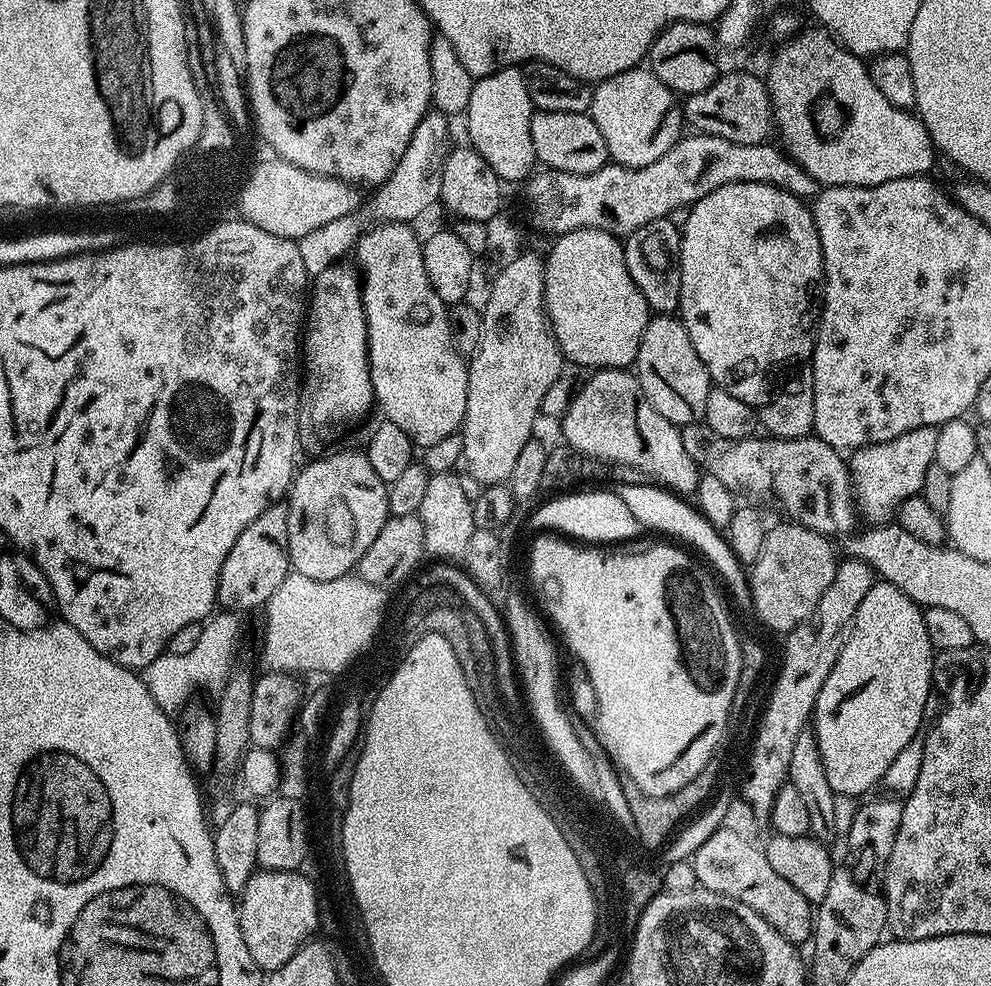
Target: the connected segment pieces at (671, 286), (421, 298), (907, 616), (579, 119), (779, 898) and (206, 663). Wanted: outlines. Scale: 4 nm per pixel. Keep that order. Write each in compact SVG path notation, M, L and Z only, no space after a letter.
M665 218L638 226L638 230L634 230L623 241L626 270L630 270L634 286L642 290L642 298L646 298L649 309L656 314L672 314L680 306L680 234L681 229Z
M390 221L383 224L375 224L361 234L354 249L355 263L362 273L362 287L360 290L360 303L364 305L364 321L368 327L368 369L372 379L372 395L378 408L381 408L383 419L394 422L412 439L417 449L423 450L434 446L434 442L442 442L442 438L450 438L457 435L463 429L466 418L466 390L468 389L468 364L465 357L454 346L454 338L450 334L450 322L448 321L449 305L438 298L434 286L430 286L430 278L426 278L426 266L424 265L424 245L421 237L416 237L416 232L411 223Z
M873 583L870 594L862 598L847 629L834 670L830 670L826 682L822 682L822 690L818 690L814 709L816 741L832 791L857 798L871 793L871 788L881 783L894 758L921 731L920 723L924 724L926 720L926 702L933 692L934 649L930 634L926 634L921 605L902 594L898 586Z
M533 111L530 138L534 141L534 154L545 169L566 174L590 174L609 163L606 142L594 126L591 115L579 112Z
M726 826L717 827L720 829L710 833L697 846L696 853L691 853L690 859L694 866L697 885L705 888L707 892L717 892L726 898L734 898L738 902L742 902L742 906L750 906L750 910L754 910L754 914L766 918L766 922L770 922L770 926L774 926L774 930L778 930L778 934L782 934L782 938L786 938L797 946L803 946L804 943L807 945L813 935L813 905L809 904L806 898L802 898L802 894L798 894L798 890L794 890L794 886L790 886L790 882L786 882L786 878L781 878L772 869L770 862L766 862L766 854L759 843L751 844L742 833L735 832L732 828L722 827Z
M220 610L203 621L204 629L198 638L194 650L190 654L170 654L154 658L150 666L142 669L142 679L146 690L158 702L158 706L166 713L177 714L188 704L192 696L192 688L205 688L212 694L219 693L232 675L236 664L236 651L240 648L241 617L232 610Z

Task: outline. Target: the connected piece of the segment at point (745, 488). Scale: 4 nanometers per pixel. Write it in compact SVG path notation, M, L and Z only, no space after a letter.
M706 423L685 424L680 428L682 446L686 446L686 454L695 462L696 467L706 476L718 478L722 486L729 488L731 492L748 496L772 496L789 512L795 523L806 526L815 532L832 538L835 532L848 534L858 521L858 509L852 491L852 475L848 473L848 465L845 457L837 449L831 448L826 442L822 442L815 434L790 438L789 440L777 440L775 438L749 438L747 440L735 440L734 438L722 438L722 434L714 434Z

